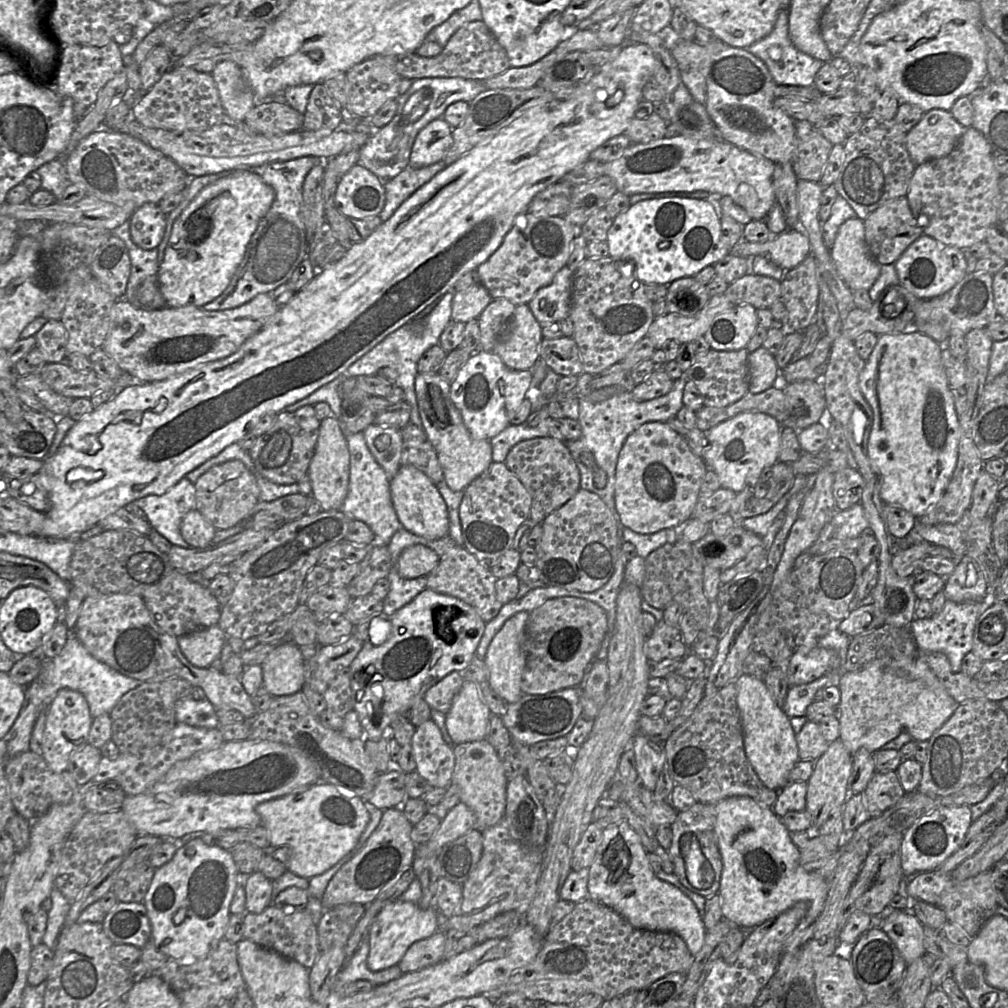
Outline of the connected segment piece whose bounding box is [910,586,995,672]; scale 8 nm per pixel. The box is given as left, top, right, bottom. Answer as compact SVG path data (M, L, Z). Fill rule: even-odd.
M988 586L987 594L982 601L957 603L947 600L939 614L929 618L915 618L910 623L910 630L918 649L945 654L951 664L952 671L961 672L963 658L973 649L976 622L979 616L994 603L994 589Z

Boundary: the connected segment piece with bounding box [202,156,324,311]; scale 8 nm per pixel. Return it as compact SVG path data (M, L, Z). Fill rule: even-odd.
M305 156L254 168L254 172L274 189L275 199L269 211L260 219L229 286L219 297L205 304L203 309L221 311L237 308L257 295L269 294L288 282L295 269L308 256L305 225L300 218L303 182L309 171L323 161L323 158Z

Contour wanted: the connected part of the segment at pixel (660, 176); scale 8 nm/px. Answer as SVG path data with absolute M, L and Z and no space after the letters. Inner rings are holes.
M678 135L674 138L664 137L649 143L632 143L618 159L603 164L604 175L615 181L618 192L628 196L669 191L706 191L710 194L730 197L748 213L752 220L765 220L776 202L773 186L776 163L759 153L742 149L723 139L695 139Z

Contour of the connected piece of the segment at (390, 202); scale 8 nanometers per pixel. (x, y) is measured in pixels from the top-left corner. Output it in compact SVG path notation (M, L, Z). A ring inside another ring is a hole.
M442 161L422 168L407 167L393 179L385 181L386 201L379 214L382 222L387 221L416 190L446 167Z

